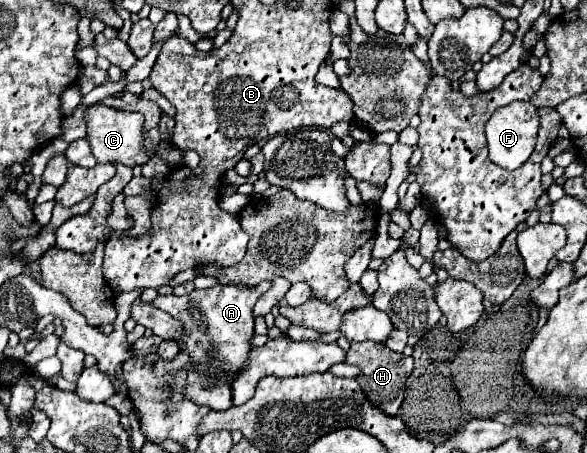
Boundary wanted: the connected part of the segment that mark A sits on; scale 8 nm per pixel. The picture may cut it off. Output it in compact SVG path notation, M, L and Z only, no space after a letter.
M262 281L254 289L238 289L234 285L216 285L210 289L194 289L190 295L158 295L152 303L154 307L170 313L174 319L182 321L188 335L180 343L180 349L194 355L190 357L192 365L188 371L188 387L184 391L186 399L194 403L212 407L214 411L224 411L232 405L230 383L234 375L244 367L248 351L252 347L254 317L252 307L256 299L268 291L272 283Z

